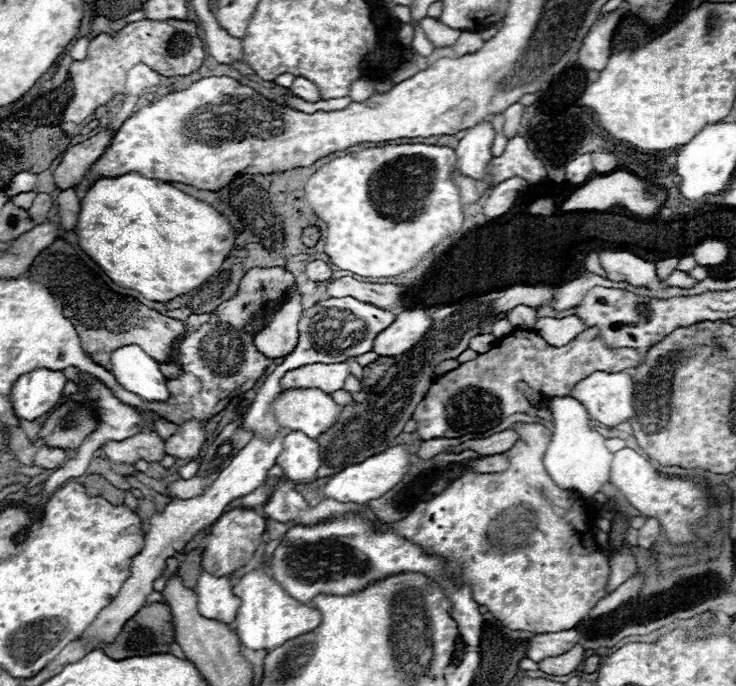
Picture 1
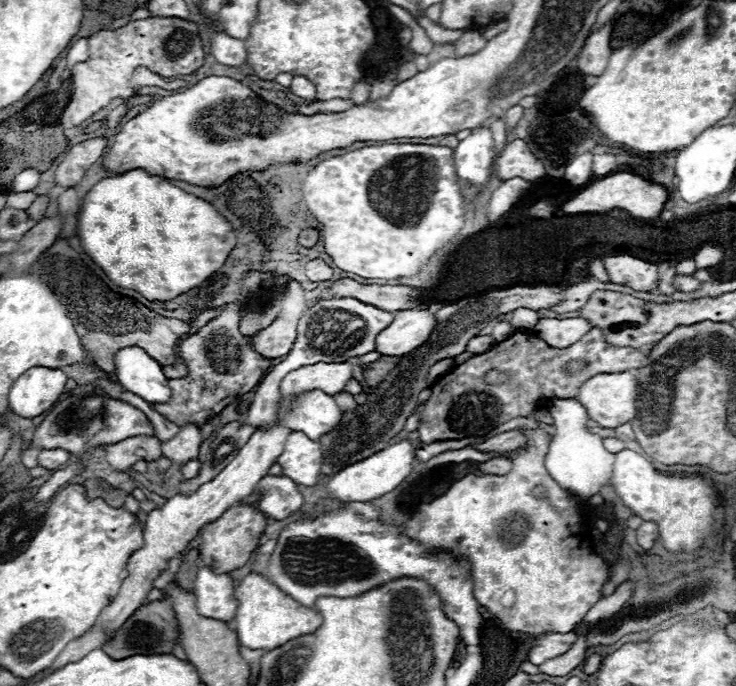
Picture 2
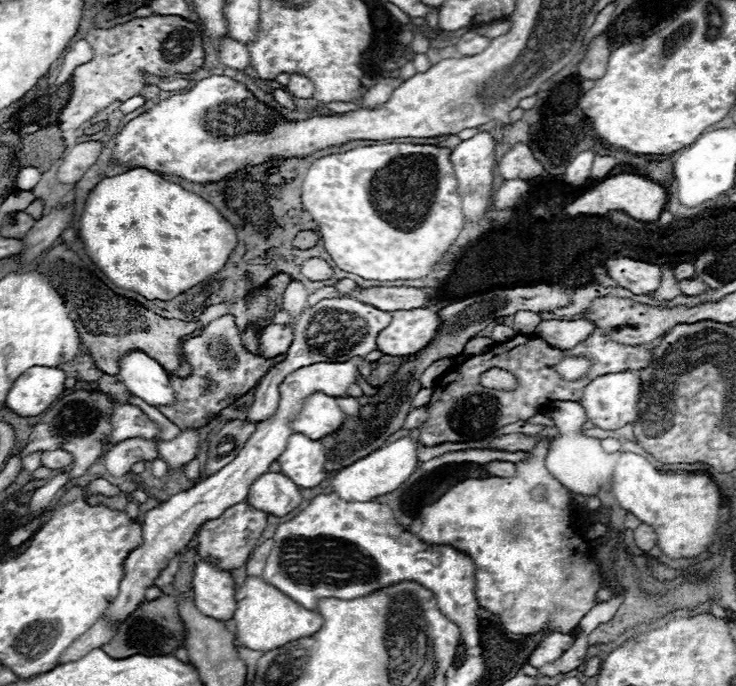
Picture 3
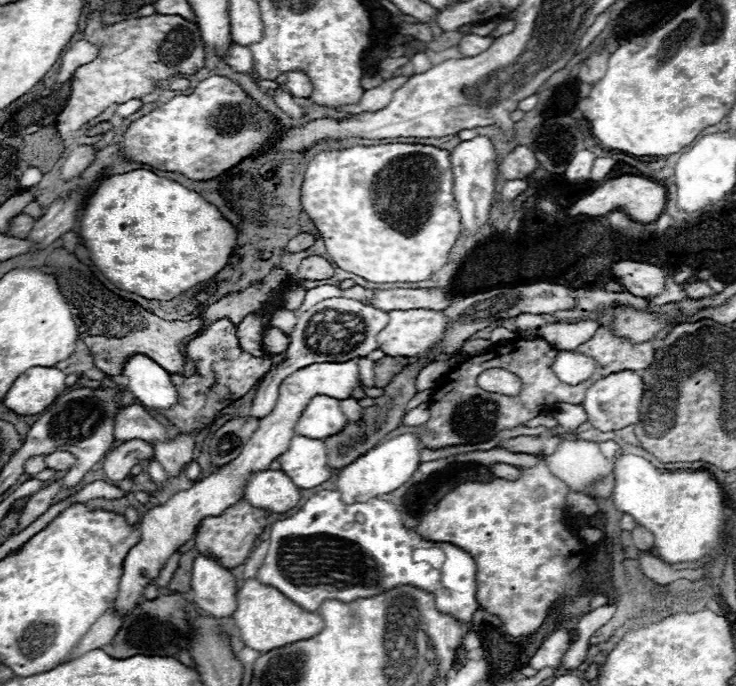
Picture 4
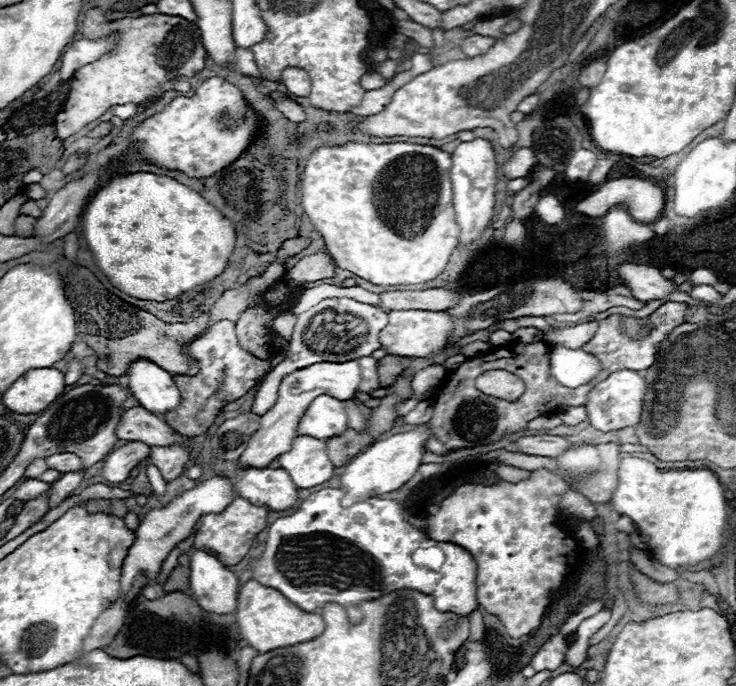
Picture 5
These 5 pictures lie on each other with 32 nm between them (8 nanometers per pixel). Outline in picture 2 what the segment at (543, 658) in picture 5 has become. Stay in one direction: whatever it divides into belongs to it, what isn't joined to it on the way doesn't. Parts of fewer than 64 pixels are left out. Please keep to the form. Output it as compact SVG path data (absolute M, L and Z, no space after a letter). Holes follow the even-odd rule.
M550 632L550 634L542 634L534 640L530 652L528 652L528 660L532 664L542 664L548 658L556 658L564 652L568 652L572 648L572 644L578 640L578 632Z

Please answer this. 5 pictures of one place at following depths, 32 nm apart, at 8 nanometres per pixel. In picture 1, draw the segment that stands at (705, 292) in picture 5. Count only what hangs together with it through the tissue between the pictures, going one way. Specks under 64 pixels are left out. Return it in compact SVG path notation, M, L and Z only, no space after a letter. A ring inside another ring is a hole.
M674 270L668 278L666 278L666 284L670 286L682 286L682 288L690 288L696 284L694 278L690 278L686 272L680 272L680 270Z

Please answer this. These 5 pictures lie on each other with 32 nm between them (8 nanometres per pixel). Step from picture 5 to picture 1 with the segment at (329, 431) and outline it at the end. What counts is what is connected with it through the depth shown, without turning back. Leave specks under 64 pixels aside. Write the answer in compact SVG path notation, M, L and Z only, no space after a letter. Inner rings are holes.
M292 388L278 394L272 412L280 426L318 438L336 422L340 406L320 388Z

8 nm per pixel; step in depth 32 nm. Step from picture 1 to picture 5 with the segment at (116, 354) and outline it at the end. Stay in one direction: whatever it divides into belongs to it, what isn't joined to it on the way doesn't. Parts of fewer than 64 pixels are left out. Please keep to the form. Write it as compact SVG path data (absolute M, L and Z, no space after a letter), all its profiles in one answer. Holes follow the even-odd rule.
M138 358L126 372L128 390L150 412L158 416L166 410L174 410L180 404L180 392L172 382L172 374L156 366L146 358Z

